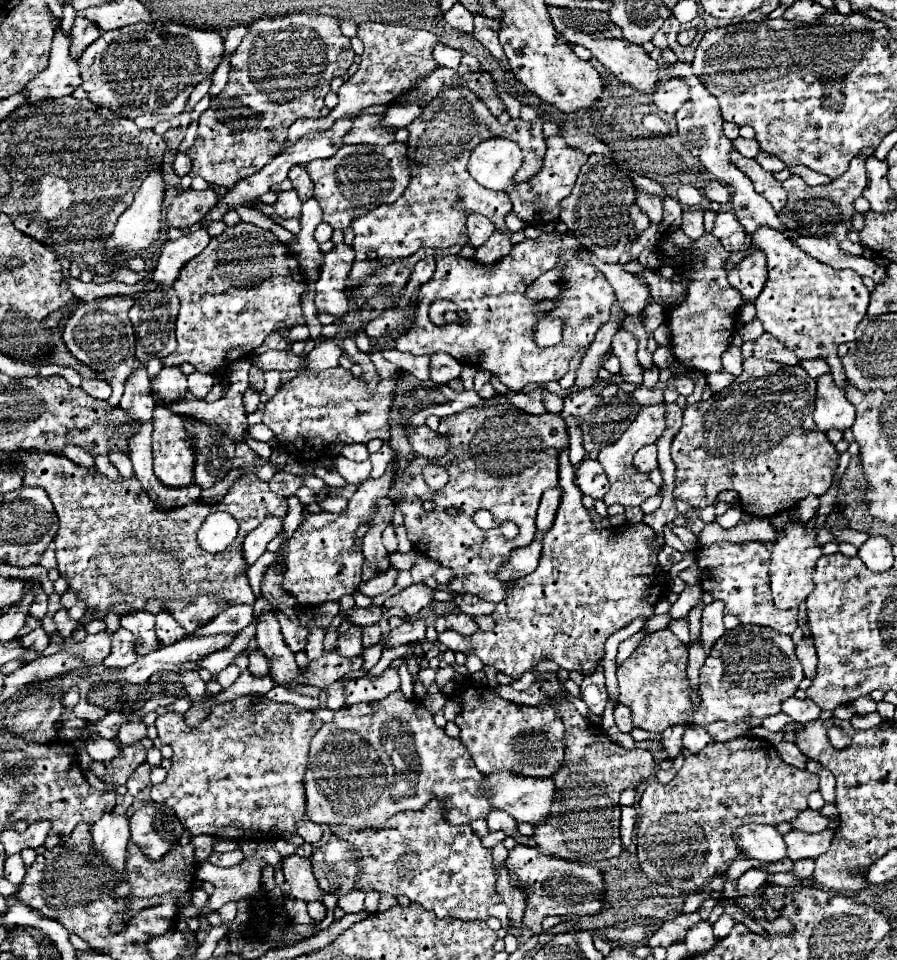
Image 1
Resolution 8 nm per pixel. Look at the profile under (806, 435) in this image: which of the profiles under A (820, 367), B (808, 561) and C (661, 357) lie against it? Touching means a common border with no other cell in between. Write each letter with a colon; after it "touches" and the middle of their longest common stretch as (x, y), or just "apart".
A: touches (806, 372)
B: touches (782, 511)
C: apart

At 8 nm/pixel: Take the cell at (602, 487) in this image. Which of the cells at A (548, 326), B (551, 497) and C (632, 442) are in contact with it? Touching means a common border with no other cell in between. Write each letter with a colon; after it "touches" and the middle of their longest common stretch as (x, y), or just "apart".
A: apart
B: apart
C: touches (607, 477)

